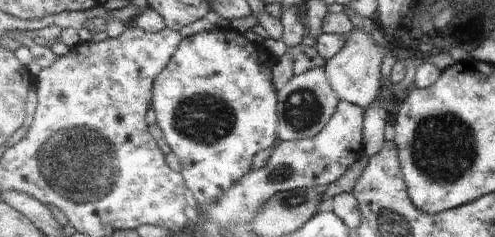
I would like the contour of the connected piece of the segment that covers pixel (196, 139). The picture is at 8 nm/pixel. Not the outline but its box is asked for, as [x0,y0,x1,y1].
[152,28,278,208]

